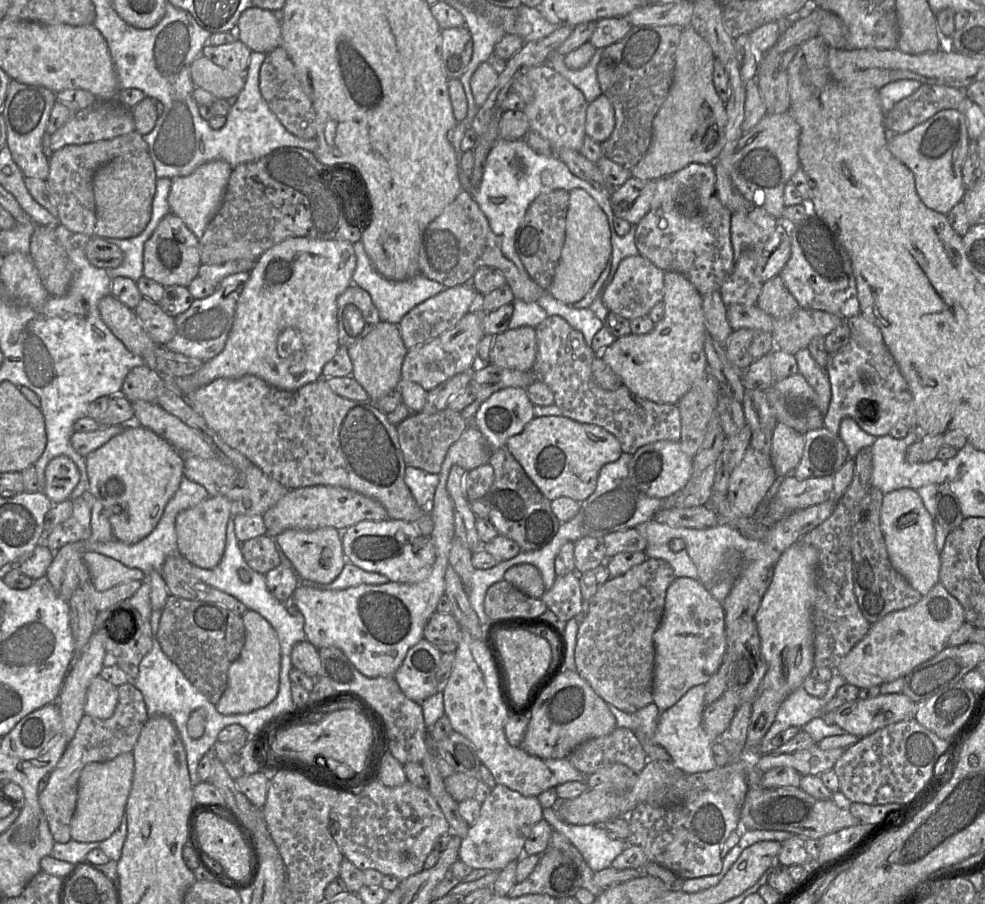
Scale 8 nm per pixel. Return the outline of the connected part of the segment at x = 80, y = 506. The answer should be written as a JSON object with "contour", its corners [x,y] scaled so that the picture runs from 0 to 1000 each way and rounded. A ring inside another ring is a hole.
{"contour":[[[83,548],[74,553],[73,570],[47,593],[47,604],[56,611],[69,601],[90,597],[93,591],[92,565],[93,561]]]}

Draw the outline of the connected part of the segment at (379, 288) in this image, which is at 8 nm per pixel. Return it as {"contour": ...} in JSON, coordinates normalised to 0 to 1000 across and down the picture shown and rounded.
{"contour":[[[366,265],[358,269],[358,275],[361,282],[361,296],[357,312],[375,324],[379,336],[384,342],[387,355],[404,360],[418,341],[449,323],[452,319],[449,314],[428,304],[422,304],[409,311],[394,310],[381,299]]]}

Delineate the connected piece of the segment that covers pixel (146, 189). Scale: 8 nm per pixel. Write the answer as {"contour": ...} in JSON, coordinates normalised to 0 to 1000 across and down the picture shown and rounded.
{"contour":[[[149,167],[117,175],[98,188],[94,197],[97,226],[95,262],[130,264],[140,261],[149,251],[154,237],[154,223],[158,211],[159,195],[156,180]]]}

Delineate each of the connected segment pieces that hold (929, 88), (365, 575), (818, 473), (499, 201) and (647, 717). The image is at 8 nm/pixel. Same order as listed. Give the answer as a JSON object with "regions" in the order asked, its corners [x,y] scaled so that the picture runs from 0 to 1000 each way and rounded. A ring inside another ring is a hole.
{"regions":[[[[937,93],[898,125],[898,140],[912,148],[919,147],[955,122],[973,121],[978,108],[978,98]]],[[[351,622],[343,638],[334,646],[325,646],[316,642],[306,640],[306,647],[324,653],[349,653],[366,646],[383,647],[395,643],[396,642],[390,636],[370,632],[356,623]]],[[[835,472],[817,479],[815,503],[805,524],[810,530],[841,527],[850,522],[862,507],[855,486]]],[[[507,153],[501,159],[492,177],[490,195],[486,206],[480,208],[478,205],[478,208],[472,211],[477,213],[481,222],[493,239],[497,253],[502,260],[508,264],[508,275],[511,282],[520,291],[525,292],[525,285],[527,285],[527,283],[523,277],[523,258],[538,226],[551,213],[556,213],[564,209],[580,211],[583,208],[594,210],[606,223],[616,238],[619,253],[621,253],[624,239],[618,220],[618,211],[605,209],[598,201],[585,196],[564,173],[545,170],[539,163],[537,163],[532,154],[521,156]]],[[[716,757],[705,759],[686,779],[675,785],[669,785],[664,778],[645,789],[632,788],[621,780],[618,780],[618,784],[624,793],[625,804],[638,805],[645,812],[650,810],[656,816],[662,817],[665,823],[677,830],[682,838],[683,846],[689,852],[696,856],[719,854],[729,847],[723,833],[723,824],[726,819],[722,817],[713,804],[713,789],[717,782],[716,765]]]]}

